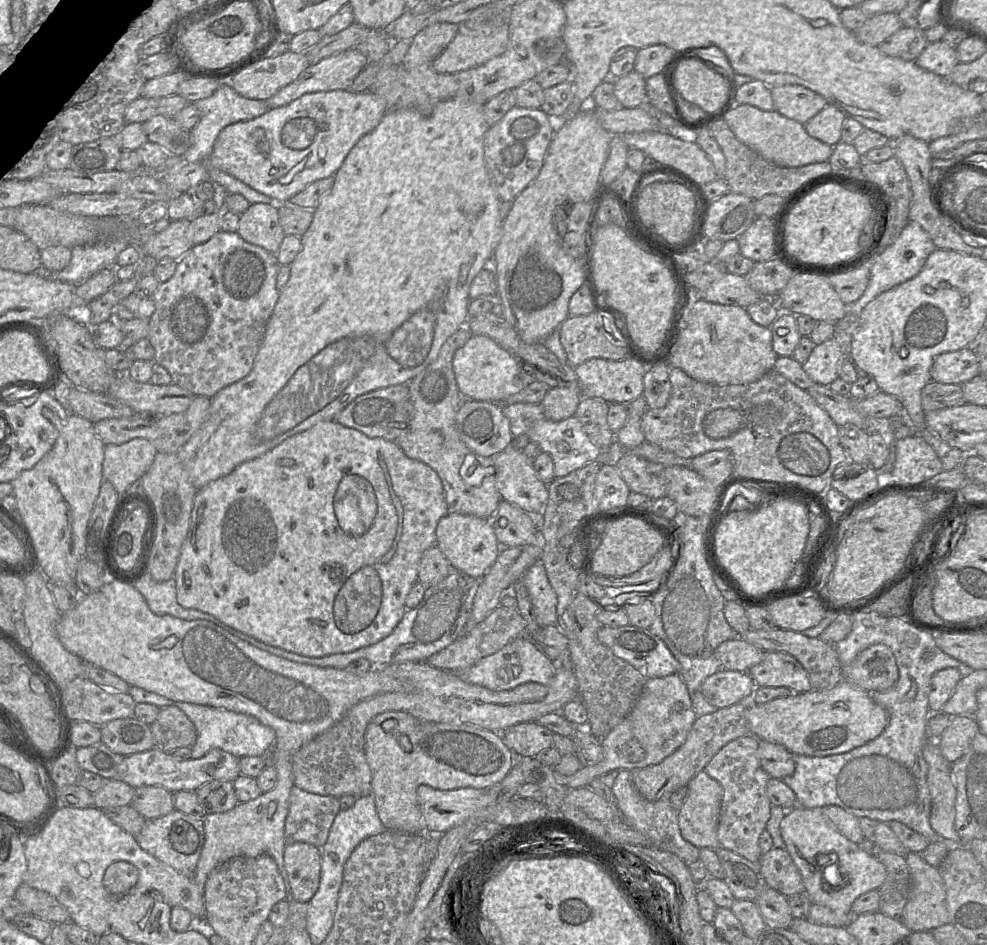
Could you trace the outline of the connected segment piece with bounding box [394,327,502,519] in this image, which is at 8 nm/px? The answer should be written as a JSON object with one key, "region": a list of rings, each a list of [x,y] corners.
{"region":[[[466,328],[458,329],[441,346],[435,361],[407,383],[412,414],[405,432],[394,442],[411,459],[431,467],[439,476],[448,512],[491,519],[502,498],[496,487],[496,468],[492,457],[473,453],[460,439],[455,418],[462,404],[452,360],[457,349],[471,337]]]}

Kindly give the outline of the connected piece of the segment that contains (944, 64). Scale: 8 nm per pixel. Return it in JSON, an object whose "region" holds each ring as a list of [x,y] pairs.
{"region":[[[940,40],[932,43],[928,42],[915,62],[925,70],[947,77],[959,63],[959,60],[956,48]]]}

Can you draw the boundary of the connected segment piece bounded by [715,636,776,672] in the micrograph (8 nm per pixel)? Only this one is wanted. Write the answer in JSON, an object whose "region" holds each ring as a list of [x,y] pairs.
{"region":[[[737,636],[733,639],[721,643],[715,651],[715,656],[721,662],[723,669],[739,672],[748,672],[752,666],[760,663],[764,659],[764,652],[776,652],[776,651],[763,651]]]}

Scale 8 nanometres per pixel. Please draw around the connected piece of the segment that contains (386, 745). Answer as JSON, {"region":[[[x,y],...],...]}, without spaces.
{"region":[[[387,711],[375,716],[367,725],[365,730],[365,754],[369,767],[372,771],[371,793],[374,796],[375,806],[378,816],[384,825],[385,829],[399,831],[411,834],[426,834],[426,821],[417,797],[417,788],[419,785],[427,785],[439,790],[455,790],[459,788],[476,788],[484,789],[492,787],[500,783],[509,773],[515,763],[515,754],[509,749],[500,733],[483,729],[473,724],[452,724],[452,723],[432,723],[424,722],[418,718],[402,711]]]}

